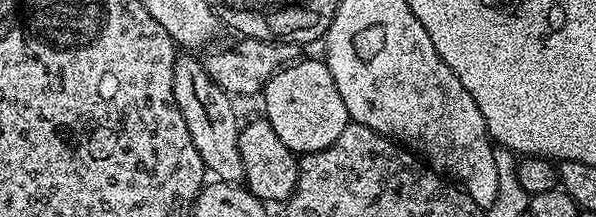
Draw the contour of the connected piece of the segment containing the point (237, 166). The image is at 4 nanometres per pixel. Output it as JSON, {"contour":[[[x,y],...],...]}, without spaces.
{"contour":[[[178,55],[174,58],[174,98],[180,115],[184,115],[184,123],[188,123],[188,135],[192,135],[192,143],[196,143],[196,151],[200,151],[200,159],[206,164],[207,174],[219,181],[231,183],[245,182],[244,159],[240,159],[240,143],[238,130],[240,120],[234,114],[231,94],[217,85],[206,73],[206,66],[194,55]]]}

